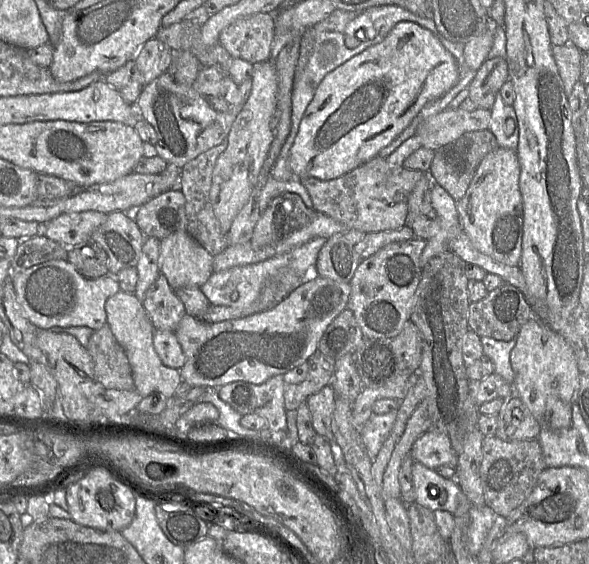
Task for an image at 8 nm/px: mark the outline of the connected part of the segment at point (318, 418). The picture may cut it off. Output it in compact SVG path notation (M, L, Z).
M331 385L312 394L306 400L313 427L317 434L333 443L332 419L336 393Z

